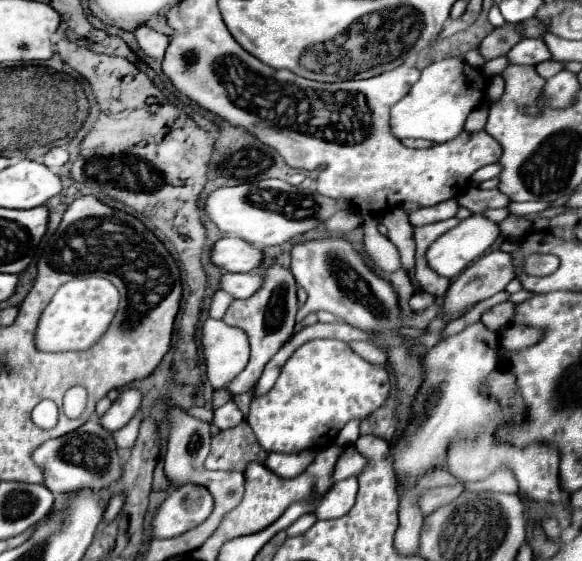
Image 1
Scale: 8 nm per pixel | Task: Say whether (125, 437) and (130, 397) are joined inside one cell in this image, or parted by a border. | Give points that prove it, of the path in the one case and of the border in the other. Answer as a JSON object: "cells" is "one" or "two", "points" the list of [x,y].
{"cells":"two","points":[[112,433],[117,432],[117,429],[123,428],[126,424],[128,424],[130,420],[132,420],[132,418],[135,415],[138,414]]}

